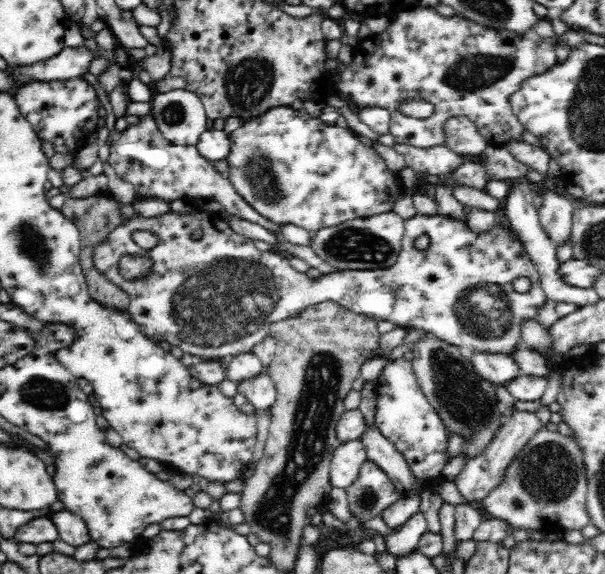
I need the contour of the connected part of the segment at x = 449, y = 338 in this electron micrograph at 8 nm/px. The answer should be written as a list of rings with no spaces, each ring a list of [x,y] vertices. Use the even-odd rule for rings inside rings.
[[[171,211],[166,214],[150,218],[142,217],[142,215],[138,214],[134,215],[133,218],[126,218],[123,223],[120,223],[116,228],[114,228],[114,230],[111,230],[106,235],[106,238],[102,239],[102,242],[99,242],[96,245],[96,248],[93,250],[92,260],[94,268],[98,270],[105,280],[109,280],[112,284],[121,288],[127,293],[127,296],[130,297],[128,314],[132,316],[134,322],[138,324],[141,331],[144,332],[144,335],[146,335],[150,341],[158,344],[161,342],[168,342],[168,344],[172,347],[180,348],[180,350],[184,353],[200,356],[200,358],[204,360],[218,360],[220,358],[229,359],[238,354],[250,352],[255,345],[258,345],[262,340],[264,340],[264,338],[270,336],[270,325],[275,322],[292,318],[293,316],[296,316],[296,314],[300,314],[300,312],[306,310],[308,306],[318,304],[322,301],[334,301],[356,314],[363,314],[376,320],[387,320],[393,322],[398,327],[409,329],[420,328],[420,330],[425,330],[426,333],[445,340],[445,342],[448,342],[455,347],[466,347],[474,354],[488,353],[507,355],[512,348],[518,348],[519,345],[523,344],[519,324],[522,322],[522,319],[536,318],[537,312],[541,310],[542,305],[548,298],[541,287],[540,273],[537,271],[534,263],[530,260],[530,257],[524,250],[522,243],[516,239],[516,237],[512,238],[510,229],[500,225],[500,223],[496,223],[496,226],[494,226],[492,230],[486,230],[486,232],[474,232],[473,230],[470,230],[466,221],[464,222],[462,220],[454,219],[450,220],[449,218],[444,218],[439,215],[424,216],[417,213],[414,217],[408,218],[404,221],[404,236],[402,237],[402,240],[402,250],[399,252],[396,262],[390,266],[390,268],[374,270],[371,267],[367,267],[361,268],[360,270],[339,270],[328,274],[322,274],[322,276],[312,279],[309,278],[306,273],[296,271],[288,262],[289,258],[287,255],[275,252],[274,250],[262,252],[259,249],[256,249],[253,239],[249,239],[248,237],[234,232],[232,227],[230,227],[230,223],[222,219],[219,213],[202,211],[178,214]],[[196,229],[200,229],[202,231],[201,237],[198,240],[194,240],[194,237],[192,237],[192,234]],[[135,230],[148,230],[148,232],[152,232],[152,234],[155,234],[156,238],[158,238],[158,243],[149,251],[142,249],[132,239],[132,233]],[[420,234],[428,234],[430,235],[430,239],[432,239],[432,246],[430,246],[430,250],[426,250],[426,252],[416,250],[413,245],[416,237],[420,236]],[[124,255],[140,255],[152,259],[152,270],[150,270],[150,274],[146,274],[144,278],[138,278],[138,280],[126,280],[120,274],[119,268],[117,267],[118,259]],[[522,276],[524,276],[524,278],[530,278],[531,286],[528,292],[518,293],[514,287],[512,287],[512,282],[514,282],[516,278],[522,278]]]

